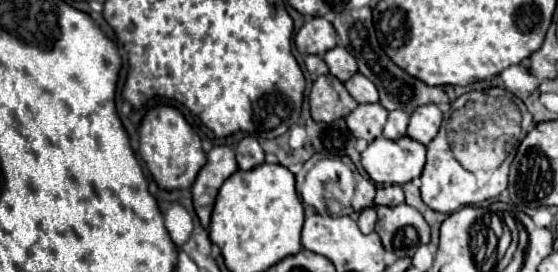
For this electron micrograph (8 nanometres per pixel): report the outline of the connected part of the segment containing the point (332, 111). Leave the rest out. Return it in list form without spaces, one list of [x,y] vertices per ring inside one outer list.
[[[321,75],[311,87],[309,109],[315,121],[333,123],[341,117],[347,117],[357,107],[357,101],[347,93],[341,81],[333,75]]]

